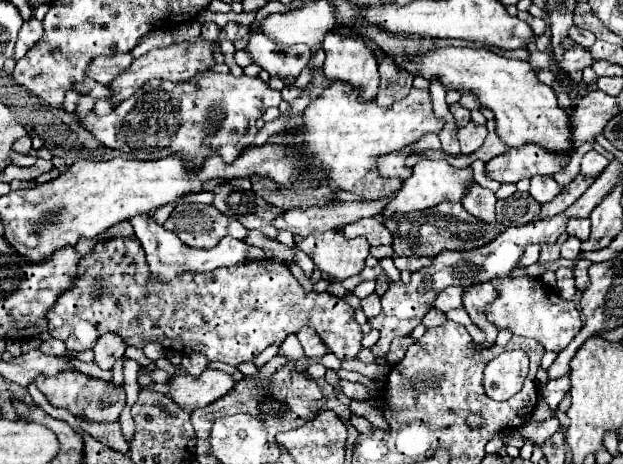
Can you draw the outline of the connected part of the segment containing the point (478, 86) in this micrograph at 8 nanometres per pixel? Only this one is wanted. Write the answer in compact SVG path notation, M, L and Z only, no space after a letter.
M440 48L428 54L416 54L414 60L396 56L396 64L412 76L424 76L426 80L438 80L446 90L460 90L474 94L482 106L490 108L496 116L496 132L508 148L520 148L524 144L538 144L554 154L572 152L572 132L568 126L568 112L560 108L554 90L542 84L532 66L524 60L504 58L490 50L472 48Z

